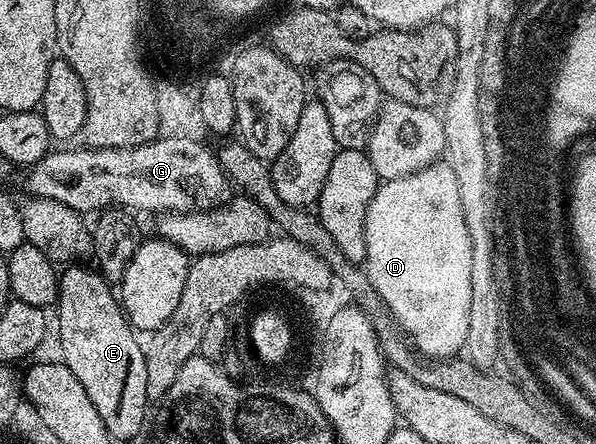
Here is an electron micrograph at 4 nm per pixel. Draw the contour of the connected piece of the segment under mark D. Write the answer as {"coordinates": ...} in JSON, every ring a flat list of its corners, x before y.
{"coordinates":[[439,160,414,174,379,185,366,213,364,269,374,293,390,309,402,333,412,339,414,349,423,356,450,360,466,345,472,303,472,252,472,237,461,207,460,184,450,164]]}

